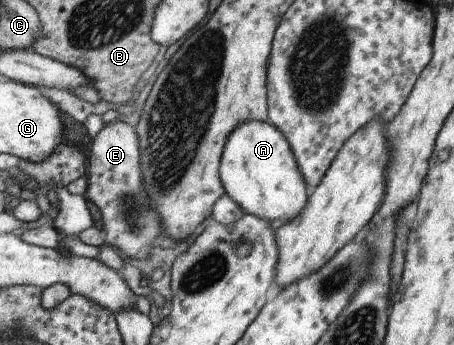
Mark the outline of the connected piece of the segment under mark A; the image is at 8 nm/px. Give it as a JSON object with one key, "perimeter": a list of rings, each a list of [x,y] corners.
{"perimeter":[[[270,122],[242,123],[232,135],[221,158],[221,179],[227,193],[245,210],[273,224],[294,220],[308,203],[309,189],[298,168],[288,137]]]}

